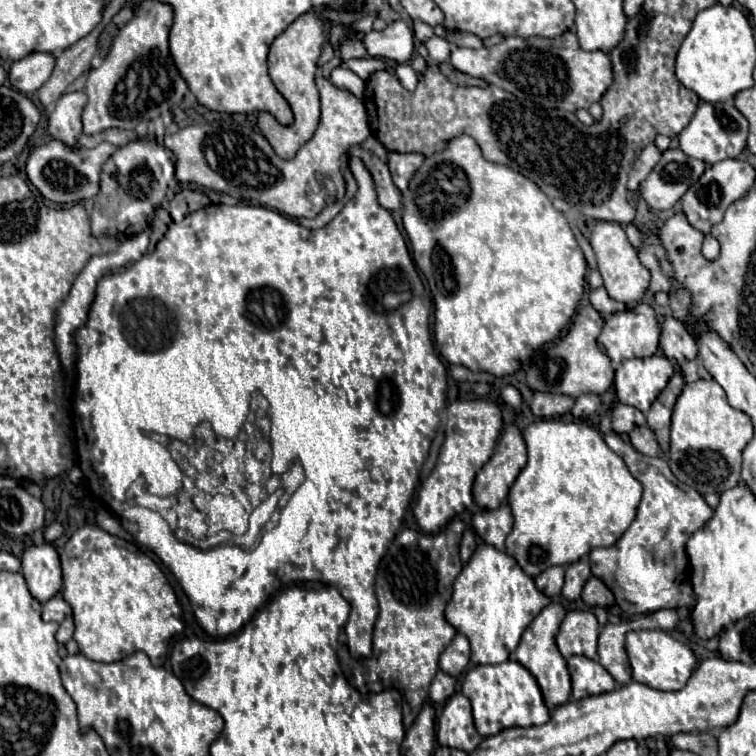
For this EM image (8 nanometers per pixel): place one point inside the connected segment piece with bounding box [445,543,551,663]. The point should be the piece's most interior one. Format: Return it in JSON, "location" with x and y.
{"location":[493,601]}

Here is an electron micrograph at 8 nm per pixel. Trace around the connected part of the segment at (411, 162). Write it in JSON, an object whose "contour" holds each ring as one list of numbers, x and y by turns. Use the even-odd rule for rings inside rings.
{"contour":[[389,151,389,171,393,177,393,183,399,189,405,189,411,175,415,173,415,167,419,167,419,163,423,163,423,155,417,153,397,153,397,151]]}

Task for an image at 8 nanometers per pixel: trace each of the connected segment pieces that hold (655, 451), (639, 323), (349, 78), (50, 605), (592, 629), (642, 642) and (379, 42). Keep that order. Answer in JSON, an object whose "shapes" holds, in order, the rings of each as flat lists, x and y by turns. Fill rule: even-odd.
{"shapes":[[[649,425,635,427,629,433,629,437,631,437,631,445,639,453,643,453,647,457,657,457,659,455,659,443,657,443,657,437,655,437,655,433,653,433,653,429]],[[641,303,635,309,613,313,609,319,609,325,605,325,605,329,601,331,597,345,603,353,609,355,613,363,621,363,623,359,631,359,631,357,655,355,655,351,659,349,659,323,655,319,653,309]],[[337,67,337,69,333,69,333,73,331,73,331,83,335,85,335,87,339,87,339,89,345,89,345,91,351,91,357,99,363,99,365,95,365,81,359,77,359,75,355,75,351,69,347,69,347,67]],[[55,595,47,603,43,603,43,621,57,621,57,623,61,623,69,615,71,615,71,607,61,595]],[[567,611,557,633,557,647,565,659,573,655,597,657,597,635,599,625,589,611]],[[661,629,629,631,625,647,627,647,629,663,631,663,631,675,633,675,633,681,637,683,649,685,659,691,679,691,685,687,687,679,693,673,693,667,695,667,693,651]],[[395,21,383,31,367,33,363,45,371,57,389,59,395,63,407,63,415,51,413,31,405,25,405,21]]]}

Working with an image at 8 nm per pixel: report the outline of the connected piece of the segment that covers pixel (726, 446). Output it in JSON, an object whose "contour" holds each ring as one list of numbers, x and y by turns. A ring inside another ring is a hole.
{"contour":[[699,379,687,383,673,409,667,463,681,483,693,487,701,495,723,493,739,485,741,453,753,439,753,433,751,419,727,403,725,391,717,381]]}

